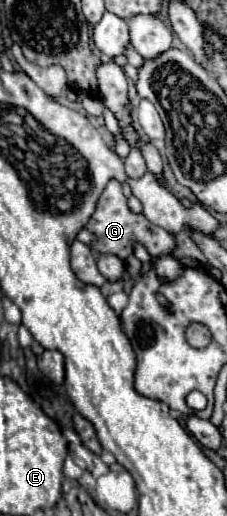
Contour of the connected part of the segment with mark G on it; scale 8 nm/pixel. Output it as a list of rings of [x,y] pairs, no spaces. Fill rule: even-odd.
[[[110,180],[102,192],[102,196],[98,198],[96,204],[96,212],[90,216],[86,230],[94,234],[94,242],[90,244],[96,252],[100,254],[114,254],[122,260],[126,260],[132,254],[132,246],[136,242],[144,244],[146,250],[150,252],[150,256],[162,256],[162,254],[172,254],[176,250],[176,242],[174,236],[170,232],[166,232],[164,228],[148,222],[144,218],[144,214],[134,214],[128,204],[126,204],[126,196],[122,194],[122,186],[118,180]]]

